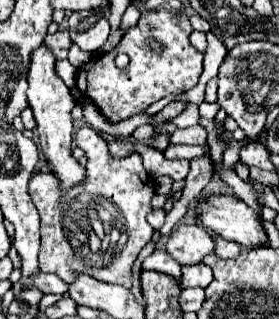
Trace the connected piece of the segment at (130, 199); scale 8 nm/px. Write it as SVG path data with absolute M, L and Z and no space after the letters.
M80 128L74 134L74 144L84 150L86 156L86 178L82 184L60 190L58 178L54 174L32 174L30 178L30 196L40 212L42 220L42 246L40 246L40 270L56 274L56 260L62 260L64 272L70 274L88 274L100 282L120 284L132 288L132 266L138 258L144 244L152 238L152 228L146 222L146 214L152 210L150 198L156 194L156 182L148 176L142 166L142 156L138 152L130 154L124 160L112 160L108 156L106 140L92 128Z

